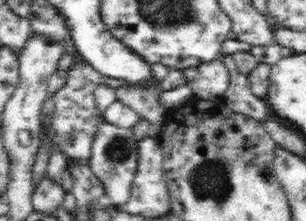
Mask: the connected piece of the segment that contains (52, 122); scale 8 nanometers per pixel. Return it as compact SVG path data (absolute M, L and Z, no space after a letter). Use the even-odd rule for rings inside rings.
M77 63L67 70L67 73L67 83L59 91L47 96L41 105L40 131L43 131L51 152L63 153L67 171L70 172L75 166L88 164L91 160L92 144L98 137L100 127L106 123L94 94L97 87L108 80L87 63Z

